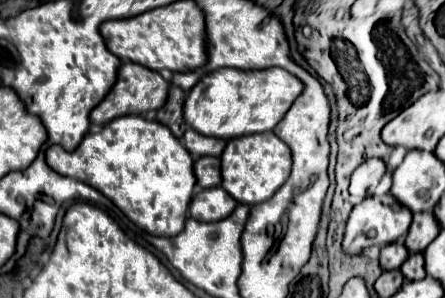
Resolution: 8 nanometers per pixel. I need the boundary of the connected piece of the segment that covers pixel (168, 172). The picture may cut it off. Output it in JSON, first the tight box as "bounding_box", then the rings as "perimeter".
{"bounding_box":[47,115,197,237],"perimeter":[[[127,115],[113,119],[103,131],[87,133],[81,145],[75,151],[65,151],[61,145],[53,145],[47,149],[47,165],[65,177],[75,177],[91,187],[99,189],[105,197],[109,197],[137,227],[151,235],[175,237],[183,231],[187,209],[193,197],[193,187],[197,183],[193,173],[193,157],[179,143],[179,139],[169,131],[167,125],[159,121],[149,121],[141,115]]]}

